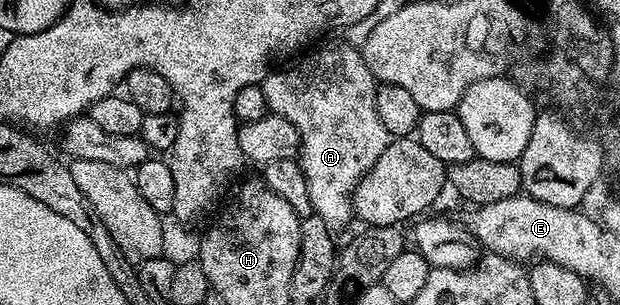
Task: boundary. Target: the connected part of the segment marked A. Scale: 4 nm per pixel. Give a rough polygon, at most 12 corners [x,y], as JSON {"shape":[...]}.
{"shape":[[349,42],[262,81],[294,124],[313,215],[352,197],[392,137]]}

